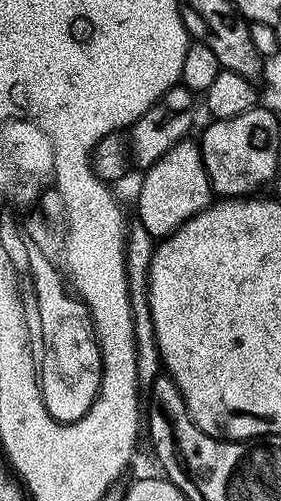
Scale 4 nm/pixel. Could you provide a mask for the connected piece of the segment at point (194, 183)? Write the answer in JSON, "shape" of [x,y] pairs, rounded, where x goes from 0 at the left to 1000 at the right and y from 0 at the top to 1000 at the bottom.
{"shape":[[[658,279],[619,287],[544,331],[523,333],[509,347],[498,381],[484,387],[480,433],[548,479],[594,475],[648,447],[662,447],[662,439],[751,411],[762,401],[719,303],[694,281]]]}

